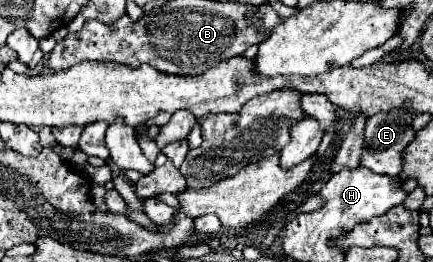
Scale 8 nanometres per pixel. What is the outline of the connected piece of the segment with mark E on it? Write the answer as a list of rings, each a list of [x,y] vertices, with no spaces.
[[[392,110],[368,118],[360,166],[370,168],[376,174],[398,176],[402,170],[400,154],[414,138],[414,130],[408,126],[408,120],[412,120],[412,116],[414,114],[404,110]]]

